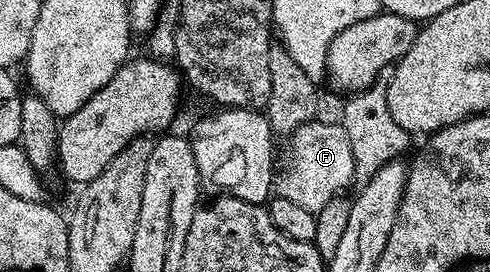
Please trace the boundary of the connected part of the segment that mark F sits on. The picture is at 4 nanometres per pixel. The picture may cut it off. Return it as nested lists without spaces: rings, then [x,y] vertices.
[[[324,118],[310,120],[308,124],[302,124],[296,132],[291,133],[286,141],[287,168],[278,169],[277,192],[278,195],[289,198],[289,202],[297,202],[297,206],[305,206],[305,210],[317,213],[335,196],[346,193],[347,187],[355,180],[355,163],[353,162],[353,149],[349,146],[349,138],[345,134],[342,123],[330,124]]]

